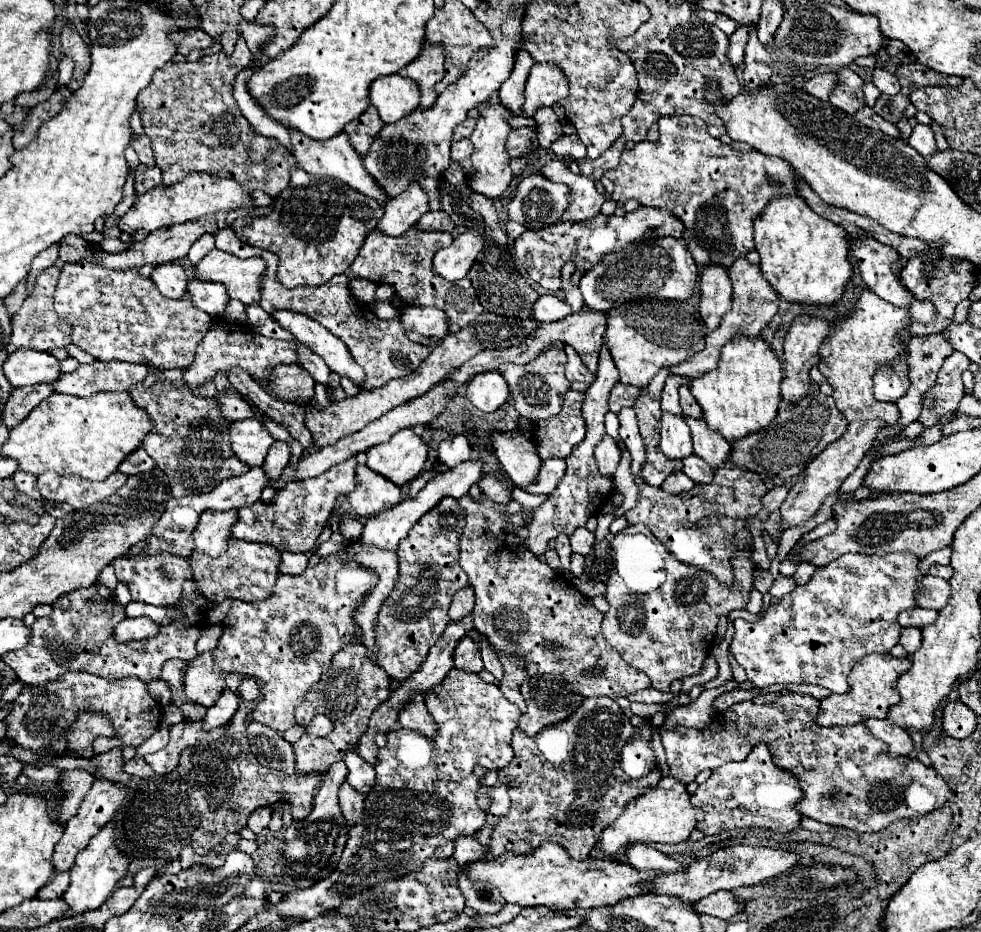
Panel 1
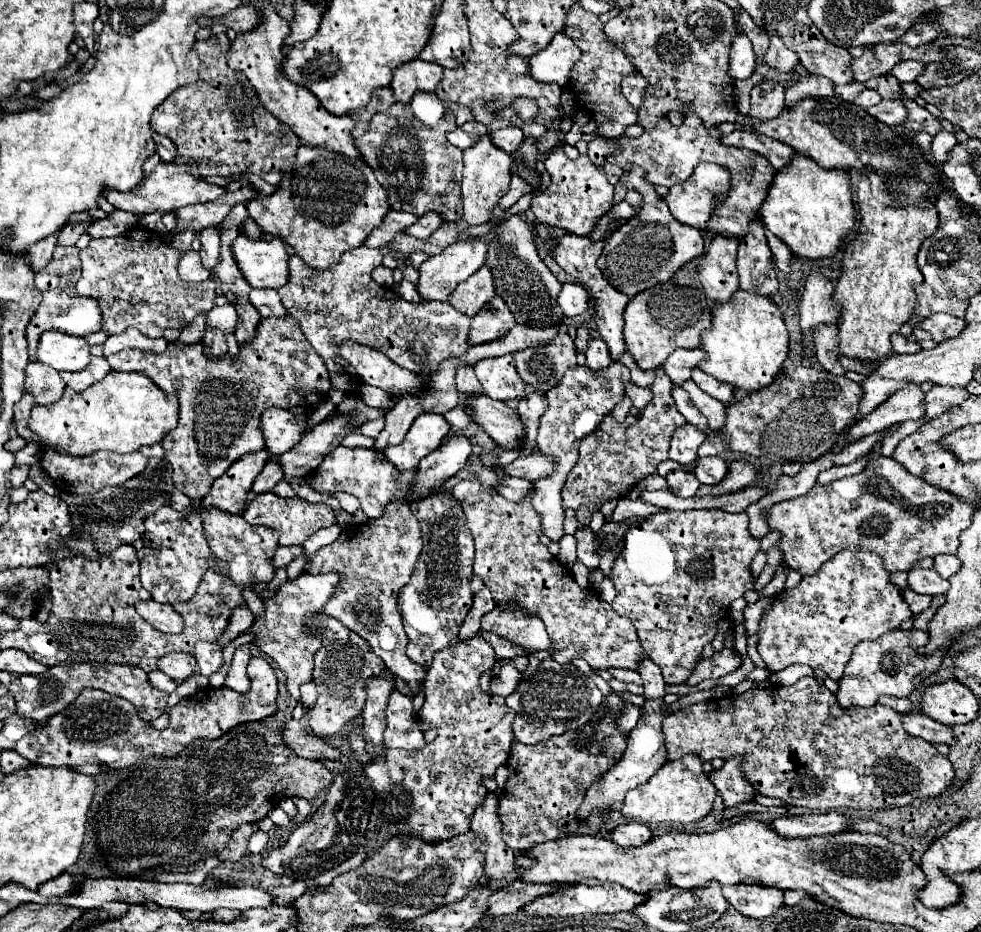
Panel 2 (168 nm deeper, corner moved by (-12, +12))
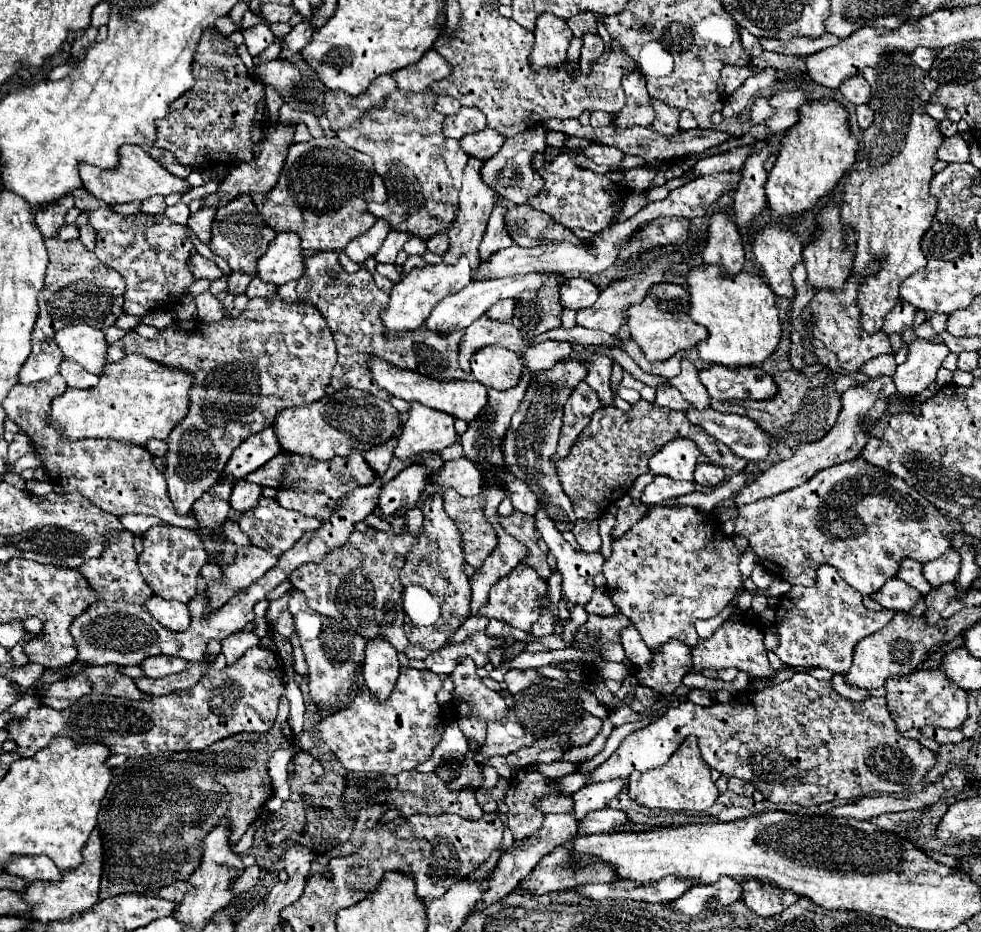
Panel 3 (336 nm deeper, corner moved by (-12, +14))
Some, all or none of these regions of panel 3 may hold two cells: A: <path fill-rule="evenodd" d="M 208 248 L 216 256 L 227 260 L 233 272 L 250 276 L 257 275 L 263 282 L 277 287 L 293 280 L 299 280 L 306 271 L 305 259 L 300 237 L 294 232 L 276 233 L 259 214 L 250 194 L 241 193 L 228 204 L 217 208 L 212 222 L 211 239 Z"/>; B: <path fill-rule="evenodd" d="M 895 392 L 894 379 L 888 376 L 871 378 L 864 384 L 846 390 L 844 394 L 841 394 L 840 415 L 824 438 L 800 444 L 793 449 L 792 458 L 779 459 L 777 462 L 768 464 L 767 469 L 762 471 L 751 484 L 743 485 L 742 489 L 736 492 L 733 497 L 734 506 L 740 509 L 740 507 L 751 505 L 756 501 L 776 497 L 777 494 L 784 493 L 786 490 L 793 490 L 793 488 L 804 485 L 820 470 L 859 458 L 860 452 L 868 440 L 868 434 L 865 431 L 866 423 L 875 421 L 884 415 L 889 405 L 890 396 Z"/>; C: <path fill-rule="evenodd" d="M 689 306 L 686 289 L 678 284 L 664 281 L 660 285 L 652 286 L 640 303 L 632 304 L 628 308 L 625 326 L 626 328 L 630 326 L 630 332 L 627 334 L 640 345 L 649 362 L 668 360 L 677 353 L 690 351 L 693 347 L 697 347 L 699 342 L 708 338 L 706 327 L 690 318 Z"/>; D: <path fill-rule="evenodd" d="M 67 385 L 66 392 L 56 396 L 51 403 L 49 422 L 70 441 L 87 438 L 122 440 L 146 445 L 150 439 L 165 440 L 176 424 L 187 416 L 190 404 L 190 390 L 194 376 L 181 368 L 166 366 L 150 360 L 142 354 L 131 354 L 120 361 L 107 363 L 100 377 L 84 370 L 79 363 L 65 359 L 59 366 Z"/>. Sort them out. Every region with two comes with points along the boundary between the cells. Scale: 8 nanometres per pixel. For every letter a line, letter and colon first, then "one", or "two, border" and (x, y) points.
A: two, border (277, 233), (256, 263), (257, 274)
B: one
C: one
D: two, border (99, 377), (97, 382), (90, 387), (84, 389), (69, 387)

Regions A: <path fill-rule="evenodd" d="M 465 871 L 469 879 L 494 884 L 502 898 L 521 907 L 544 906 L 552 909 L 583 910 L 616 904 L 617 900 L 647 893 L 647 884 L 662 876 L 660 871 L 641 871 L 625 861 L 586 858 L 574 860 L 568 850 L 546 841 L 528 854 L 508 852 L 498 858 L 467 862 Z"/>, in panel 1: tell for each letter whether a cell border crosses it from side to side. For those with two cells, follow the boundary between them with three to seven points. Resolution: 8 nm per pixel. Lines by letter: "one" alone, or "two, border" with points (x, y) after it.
A: one

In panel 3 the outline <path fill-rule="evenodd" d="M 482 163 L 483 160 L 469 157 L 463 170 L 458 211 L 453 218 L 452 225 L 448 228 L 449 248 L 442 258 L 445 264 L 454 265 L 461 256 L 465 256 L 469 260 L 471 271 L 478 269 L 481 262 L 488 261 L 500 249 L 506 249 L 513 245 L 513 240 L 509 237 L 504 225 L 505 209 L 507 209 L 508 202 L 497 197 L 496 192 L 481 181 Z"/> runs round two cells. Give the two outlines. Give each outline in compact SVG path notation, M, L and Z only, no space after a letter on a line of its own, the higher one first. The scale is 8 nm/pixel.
M469 157L468 163L463 170L463 182L459 193L458 211L455 214L455 218L453 218L452 225L448 228L449 248L442 258L445 264L454 265L461 256L465 256L469 260L471 271L478 269L478 265L481 263L479 246L497 199L496 192L481 181L480 168L482 167L482 163L483 160Z
M497 197L494 209L489 216L488 225L485 230L482 242L479 246L480 261L486 262L499 252L500 249L506 249L513 245L513 240L509 237L506 226L504 225L505 209L508 202Z

